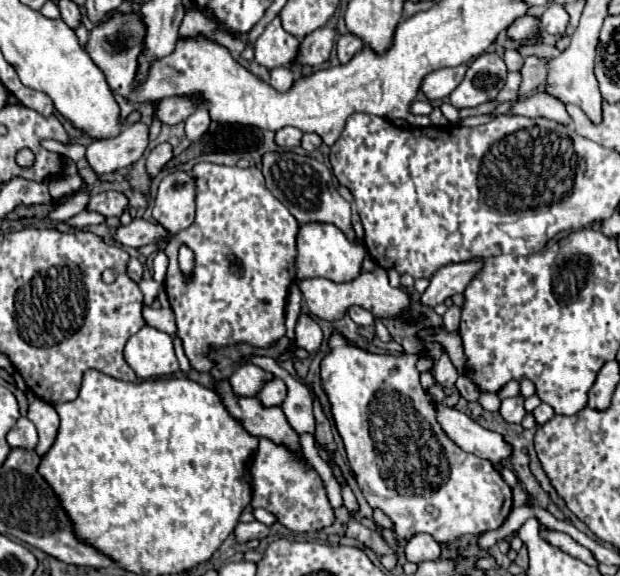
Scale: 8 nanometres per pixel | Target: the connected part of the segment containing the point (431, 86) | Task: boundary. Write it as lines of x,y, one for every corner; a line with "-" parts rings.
457,65
457,67
443,67
437,71
431,71
429,75
423,77
421,81
421,91
429,101
433,99
443,99
451,95
451,91
463,81
463,75
467,71
467,65

